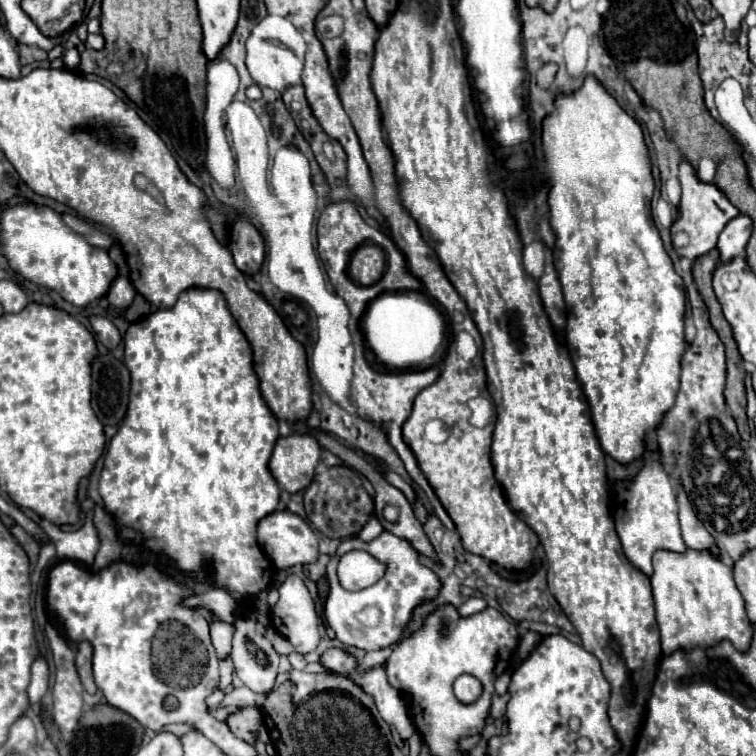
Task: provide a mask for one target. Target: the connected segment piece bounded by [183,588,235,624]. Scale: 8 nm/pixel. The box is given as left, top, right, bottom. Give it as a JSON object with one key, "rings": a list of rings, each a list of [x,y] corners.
{"rings":[[[217,588],[185,596],[183,598],[183,606],[185,608],[203,606],[209,614],[215,612],[215,616],[219,616],[219,620],[227,620],[229,624],[235,622],[235,602],[233,602],[233,598],[227,592],[217,590]]]}

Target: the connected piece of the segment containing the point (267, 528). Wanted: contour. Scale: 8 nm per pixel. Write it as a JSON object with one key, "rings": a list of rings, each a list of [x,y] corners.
{"rings":[[[275,510],[269,516],[265,516],[257,526],[257,542],[279,570],[287,570],[297,564],[305,566],[319,558],[317,538],[315,538],[313,530],[307,526],[307,522],[303,518],[299,518],[297,514],[291,514],[291,512]]]}

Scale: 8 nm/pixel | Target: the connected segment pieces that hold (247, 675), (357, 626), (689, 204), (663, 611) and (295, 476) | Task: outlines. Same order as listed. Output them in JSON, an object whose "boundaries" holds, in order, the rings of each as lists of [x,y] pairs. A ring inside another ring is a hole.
{"boundaries":[[[[253,614],[237,618],[231,658],[235,664],[235,674],[241,678],[241,682],[247,688],[251,688],[255,694],[267,694],[273,690],[275,678],[277,678],[277,668],[279,668],[279,654],[273,650],[271,642],[259,632],[259,626],[257,626],[257,620]]],[[[383,532],[379,538],[371,542],[361,542],[355,536],[343,540],[337,548],[337,554],[327,564],[327,578],[329,578],[329,596],[325,602],[325,620],[335,630],[337,640],[341,640],[345,646],[363,650],[381,650],[385,646],[395,644],[411,618],[411,610],[419,602],[435,598],[439,590],[439,578],[429,568],[419,564],[419,554],[413,550],[413,546],[391,532]],[[351,550],[365,550],[375,560],[385,562],[387,564],[385,576],[369,588],[357,592],[345,590],[337,578],[337,564],[341,556]]],[[[681,160],[681,164],[679,164],[679,182],[681,182],[681,190],[683,190],[681,204],[679,204],[679,220],[675,220],[675,224],[671,226],[671,236],[675,240],[675,252],[679,256],[697,260],[717,246],[717,238],[719,238],[721,230],[727,226],[729,220],[733,220],[739,214],[739,210],[727,200],[727,196],[723,196],[723,192],[719,192],[719,188],[715,188],[715,184],[697,180],[697,172],[687,160]],[[679,234],[685,236],[685,240],[687,240],[685,244],[681,244],[681,242],[677,244]]],[[[687,548],[685,552],[657,550],[653,554],[651,586],[663,654],[671,654],[679,646],[687,650],[693,646],[711,646],[723,638],[731,640],[741,652],[749,648],[753,628],[747,620],[745,600],[735,586],[733,564],[725,558],[713,554],[709,548]]],[[[309,434],[281,436],[275,444],[269,470],[287,492],[305,490],[321,460],[321,446]]]]}

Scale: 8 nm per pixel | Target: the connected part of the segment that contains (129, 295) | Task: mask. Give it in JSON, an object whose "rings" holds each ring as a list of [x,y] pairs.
{"rings":[[[119,276],[113,282],[113,286],[107,294],[107,300],[117,308],[127,308],[133,302],[133,296],[135,296],[135,288],[133,288],[131,280],[127,276]]]}

